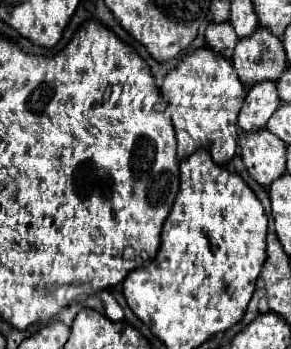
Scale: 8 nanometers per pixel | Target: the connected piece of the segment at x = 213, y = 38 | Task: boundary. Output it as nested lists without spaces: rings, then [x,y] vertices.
[[[228,21],[226,23],[210,23],[206,27],[206,45],[214,53],[218,53],[226,59],[232,57],[236,41],[238,41],[238,35],[234,33],[234,27]]]

